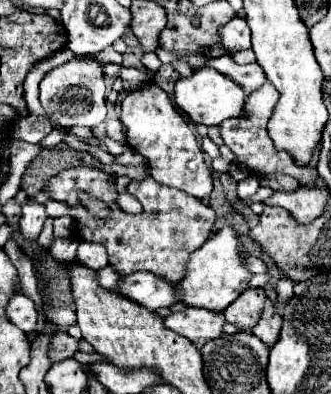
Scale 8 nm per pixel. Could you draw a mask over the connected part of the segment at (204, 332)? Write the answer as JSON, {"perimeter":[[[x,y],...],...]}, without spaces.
{"perimeter":[[[186,309],[186,311],[176,311],[164,317],[164,327],[170,331],[190,339],[198,349],[210,341],[218,339],[222,335],[222,325],[226,323],[222,313],[212,313],[206,309]]]}

